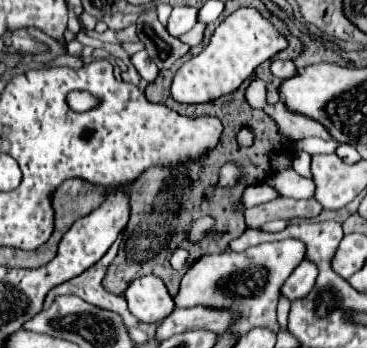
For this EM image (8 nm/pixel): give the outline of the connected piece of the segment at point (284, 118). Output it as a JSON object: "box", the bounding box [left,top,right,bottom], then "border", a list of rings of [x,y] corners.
{"box":[265,100,331,140],"border":[[[279,100],[275,106],[265,106],[265,112],[269,112],[269,116],[273,120],[277,120],[283,136],[289,136],[291,140],[303,140],[309,136],[331,140],[327,128],[323,128],[323,124],[317,124],[317,120],[311,120],[309,116],[297,116],[295,112],[285,108],[283,100]]]}

